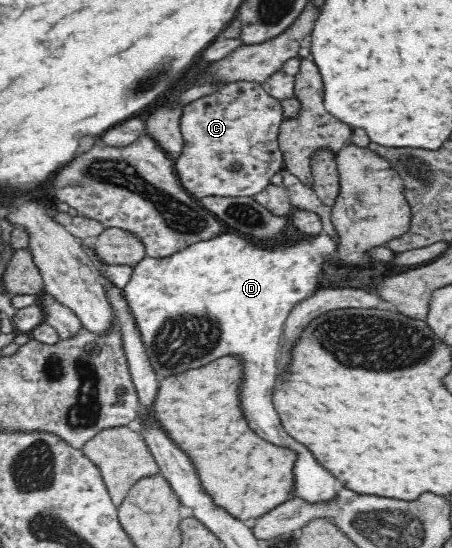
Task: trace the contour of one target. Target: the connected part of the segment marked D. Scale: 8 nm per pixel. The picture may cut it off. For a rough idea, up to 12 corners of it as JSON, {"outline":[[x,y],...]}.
{"outline":[[225,229],[132,267],[123,299],[159,378],[239,358],[239,404],[297,454],[291,498],[338,480],[271,404],[283,322],[339,244]]}

